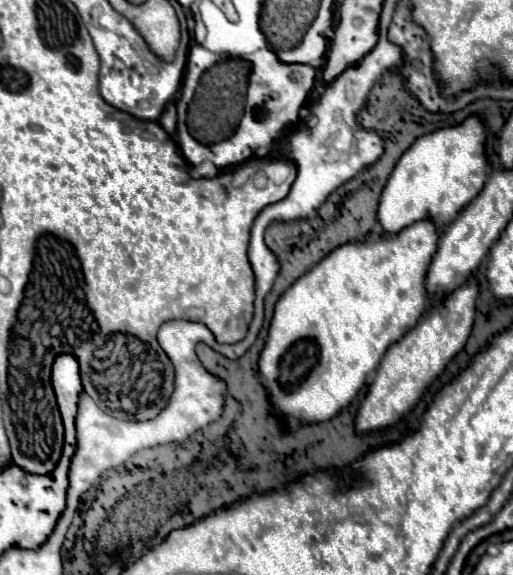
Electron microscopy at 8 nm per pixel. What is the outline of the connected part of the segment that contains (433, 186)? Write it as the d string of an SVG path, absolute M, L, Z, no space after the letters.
M477 117L465 119L457 127L439 129L425 137L419 137L397 161L379 201L377 221L383 233L393 237L411 223L429 219L439 229L457 219L461 209L477 197L485 183L485 127Z

